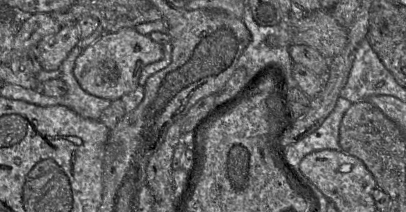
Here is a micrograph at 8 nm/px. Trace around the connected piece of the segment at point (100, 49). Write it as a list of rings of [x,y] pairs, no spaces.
[[[134,28],[116,33],[103,33],[98,40],[83,49],[74,65],[74,76],[87,93],[113,101],[136,90],[142,70],[163,58],[162,46]]]

